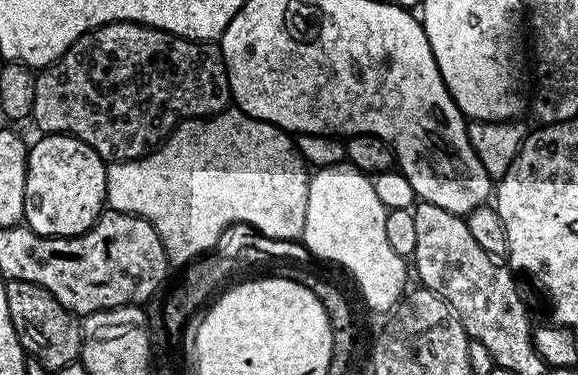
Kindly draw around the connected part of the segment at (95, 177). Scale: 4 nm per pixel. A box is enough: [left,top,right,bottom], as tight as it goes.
[24,134,107,238]

